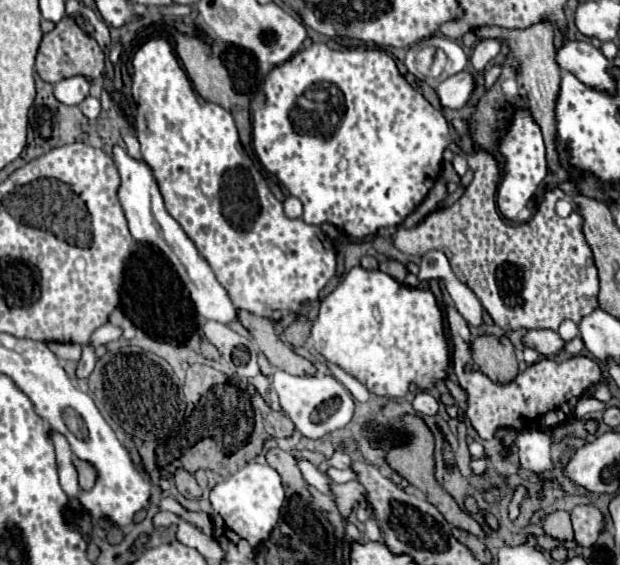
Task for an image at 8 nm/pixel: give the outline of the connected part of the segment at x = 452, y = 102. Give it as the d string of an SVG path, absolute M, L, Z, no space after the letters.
M463 70L463 72L457 72L451 78L443 80L437 86L437 94L445 108L463 108L471 100L475 88L477 88L477 84L475 84L473 74Z

